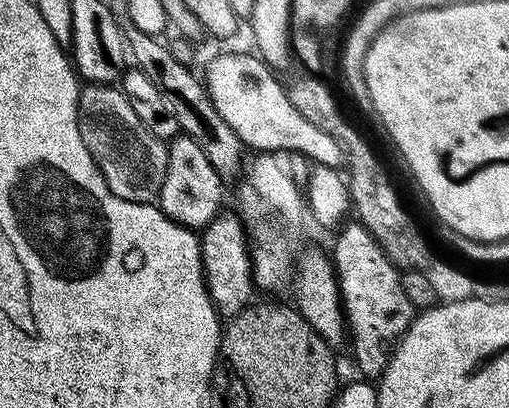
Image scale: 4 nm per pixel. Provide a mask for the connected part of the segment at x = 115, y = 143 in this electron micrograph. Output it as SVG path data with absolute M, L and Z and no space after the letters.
M85 83L78 98L78 120L81 143L90 150L110 190L126 202L153 203L168 173L168 144L150 134L123 91L112 84Z

